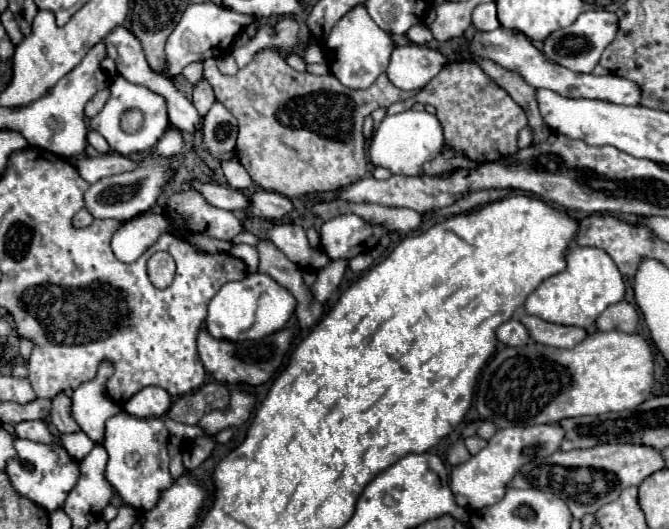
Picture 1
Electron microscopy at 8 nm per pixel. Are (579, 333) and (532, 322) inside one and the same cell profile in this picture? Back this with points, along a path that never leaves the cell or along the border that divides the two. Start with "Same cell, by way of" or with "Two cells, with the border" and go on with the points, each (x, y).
Same cell, by way of (563, 341)

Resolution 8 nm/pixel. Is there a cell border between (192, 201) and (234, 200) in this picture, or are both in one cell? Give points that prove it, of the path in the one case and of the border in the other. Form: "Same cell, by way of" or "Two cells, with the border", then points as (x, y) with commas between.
Two cells, with the border (192, 189), (199, 192), (208, 203), (211, 203), (211, 206), (234, 211)

